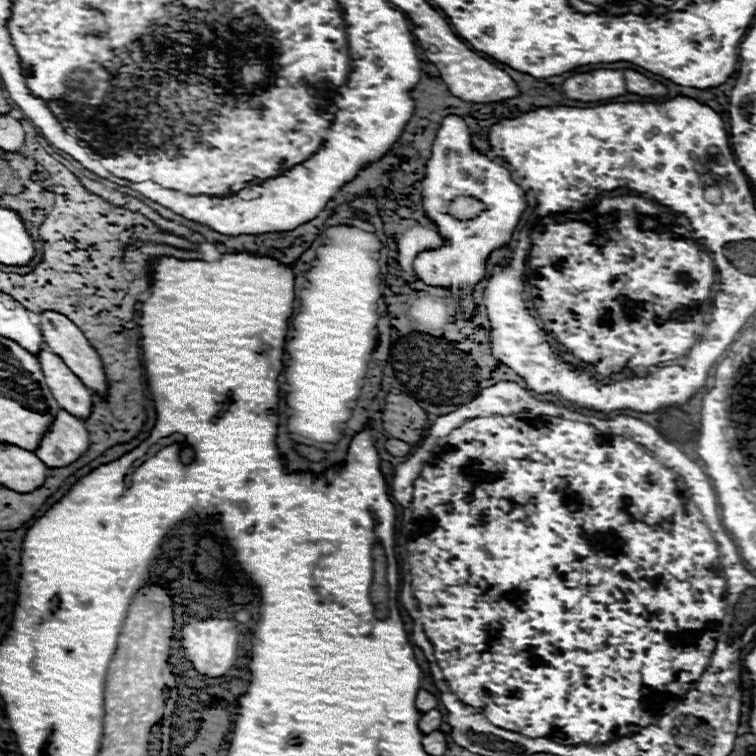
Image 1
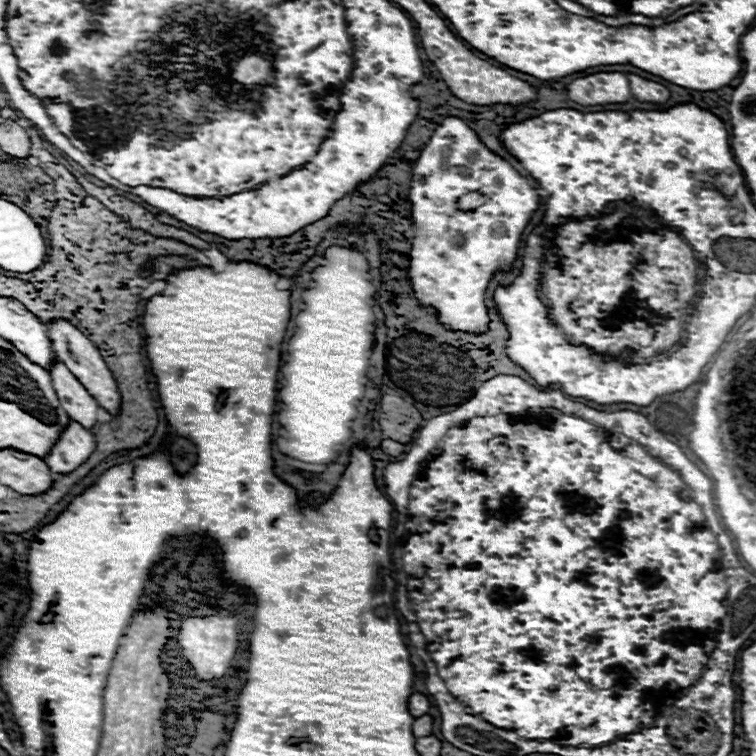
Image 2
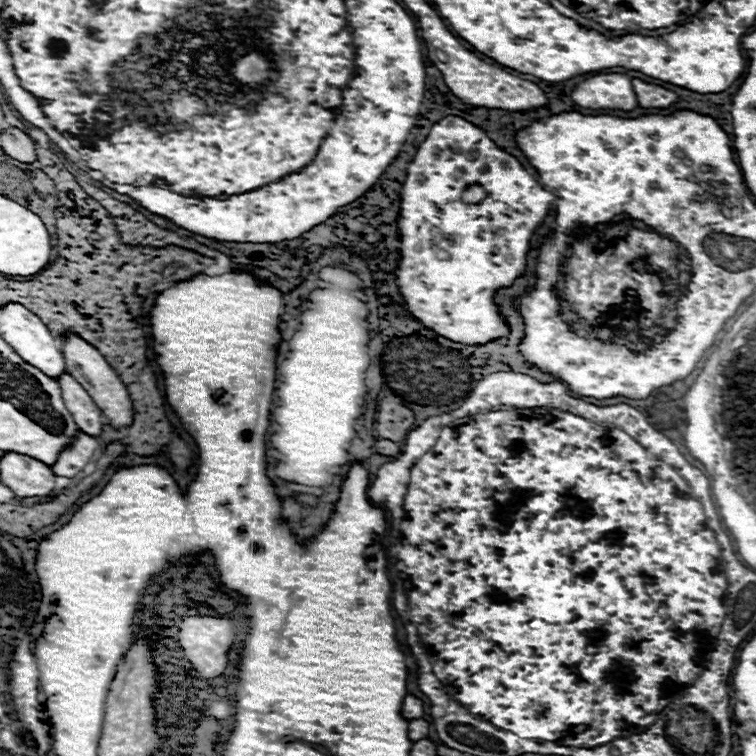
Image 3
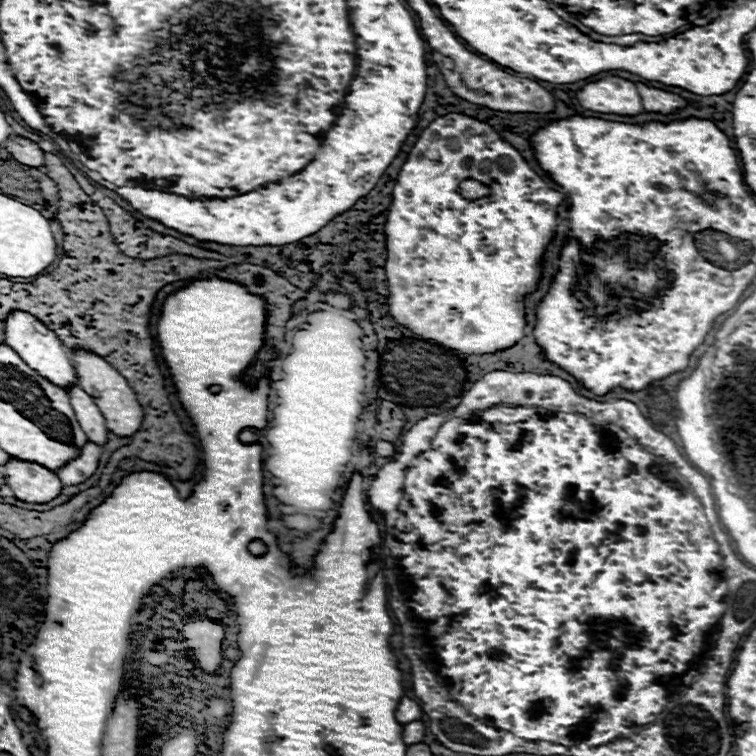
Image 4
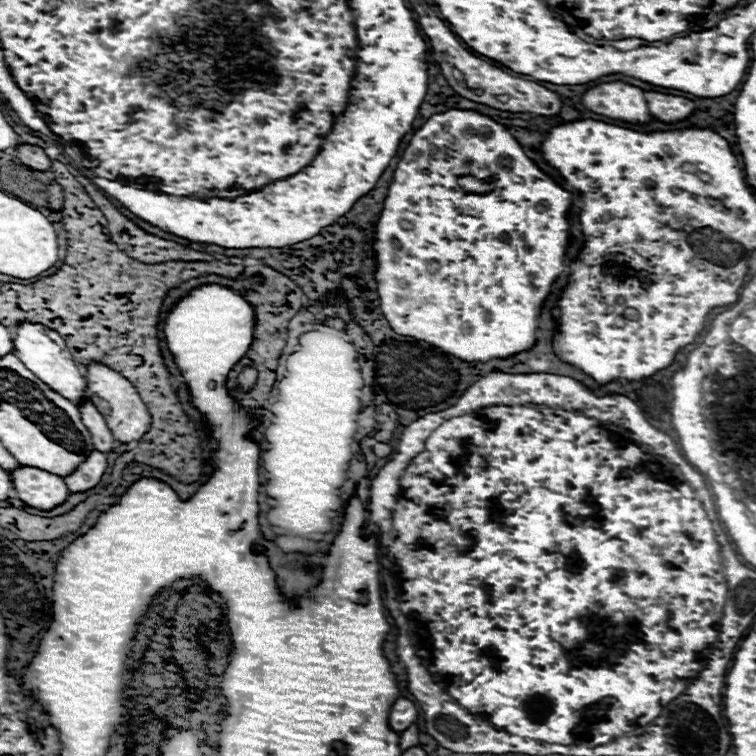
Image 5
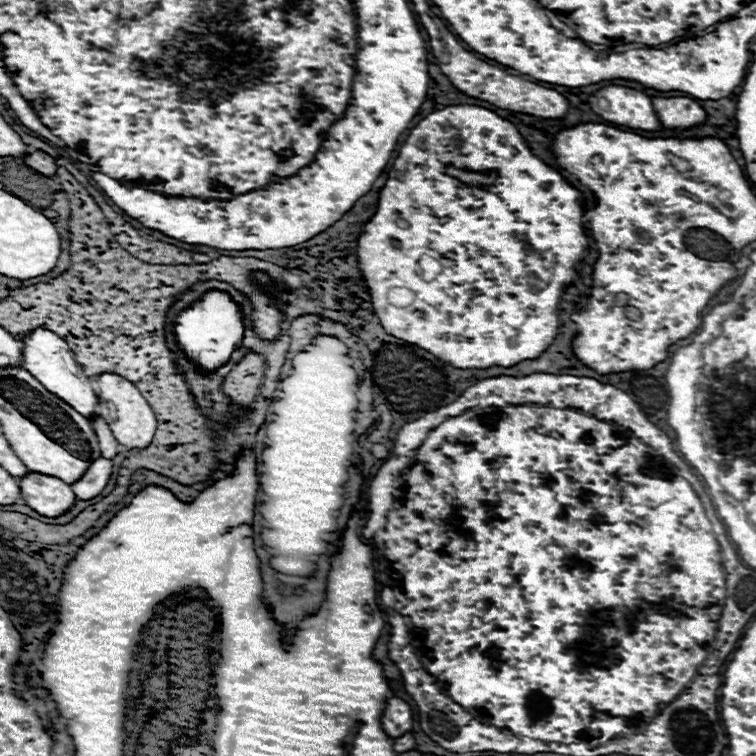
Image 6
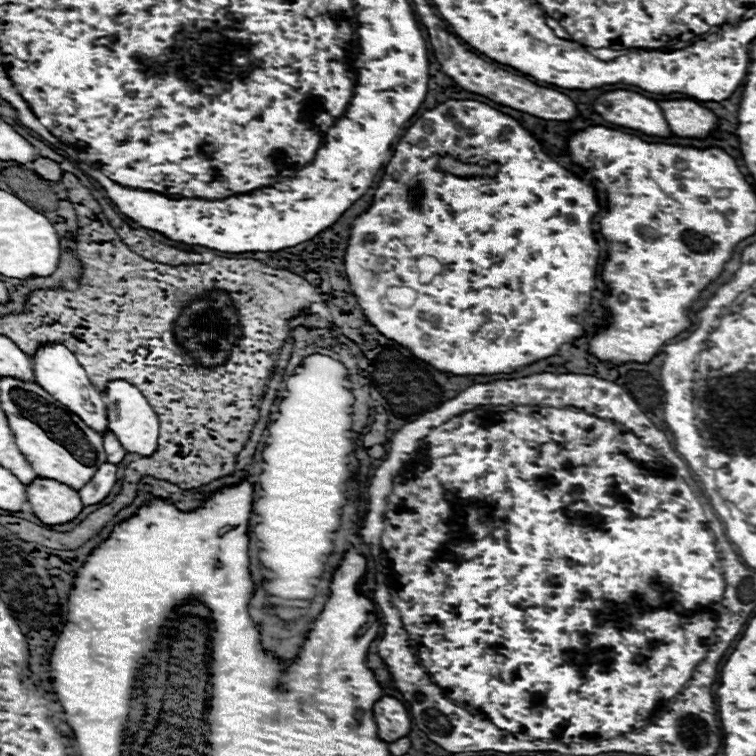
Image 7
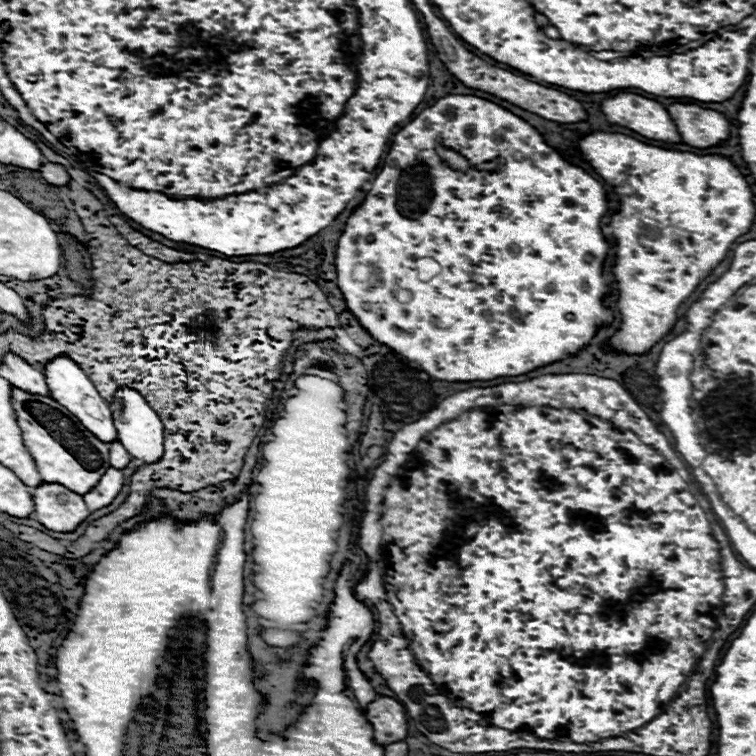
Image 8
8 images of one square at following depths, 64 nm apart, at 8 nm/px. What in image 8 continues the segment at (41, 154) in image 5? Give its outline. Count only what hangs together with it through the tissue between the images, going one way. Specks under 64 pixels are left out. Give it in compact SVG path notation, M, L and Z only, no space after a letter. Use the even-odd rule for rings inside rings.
M46 162L46 164L40 166L38 172L42 174L42 178L44 178L48 184L54 184L54 186L64 186L64 184L68 184L68 180L70 180L70 176L68 176L68 172L64 170L62 164Z

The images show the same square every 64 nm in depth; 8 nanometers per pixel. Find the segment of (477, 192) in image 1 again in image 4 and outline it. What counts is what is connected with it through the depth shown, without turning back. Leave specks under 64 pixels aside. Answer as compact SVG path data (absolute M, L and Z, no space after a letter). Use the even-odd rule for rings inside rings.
M446 114L446 116L436 118L416 140L408 160L402 166L402 172L398 176L398 182L394 186L392 196L394 196L394 200L392 200L392 206L388 212L388 220L386 220L386 244L388 244L386 278L388 278L388 290L390 290L388 302L390 302L392 318L396 322L400 322L402 326L406 326L408 330L420 334L426 340L434 340L438 344L444 344L450 350L466 352L466 354L486 354L486 352L504 350L504 348L510 348L516 340L520 340L524 336L524 326L526 326L522 298L536 290L536 284L542 276L540 258L546 252L546 248L550 246L550 242L554 240L556 220L558 220L556 208L564 200L562 194L552 190L548 184L544 184L544 180L526 164L526 160L518 154L518 150L512 148L510 144L506 144L492 130L492 126L478 122L478 120L464 116L464 114ZM462 178L484 178L484 184L494 184L494 188L490 188L490 194L480 198L480 200L464 200L460 196Z

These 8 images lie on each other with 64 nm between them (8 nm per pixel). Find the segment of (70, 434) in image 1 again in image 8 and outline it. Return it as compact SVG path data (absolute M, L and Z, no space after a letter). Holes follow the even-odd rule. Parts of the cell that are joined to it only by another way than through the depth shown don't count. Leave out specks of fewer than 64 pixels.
M110 466L110 468L102 474L102 478L98 480L98 484L96 484L90 492L86 492L86 494L82 496L84 502L86 502L86 506L88 506L88 510L98 510L98 508L108 506L108 504L118 496L122 484L124 484L122 472Z

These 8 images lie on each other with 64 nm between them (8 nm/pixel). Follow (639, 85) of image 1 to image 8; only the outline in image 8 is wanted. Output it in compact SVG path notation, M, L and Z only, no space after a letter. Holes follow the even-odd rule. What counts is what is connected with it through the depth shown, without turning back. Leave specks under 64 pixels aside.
M670 104L666 110L674 120L682 142L690 146L708 148L728 138L728 120L714 110L696 104Z

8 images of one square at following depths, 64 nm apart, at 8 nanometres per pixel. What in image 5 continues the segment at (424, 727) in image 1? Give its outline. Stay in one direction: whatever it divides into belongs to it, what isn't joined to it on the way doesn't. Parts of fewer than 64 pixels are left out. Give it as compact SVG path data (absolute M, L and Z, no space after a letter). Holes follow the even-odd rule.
M412 724L410 728L406 728L402 734L400 734L400 746L402 746L402 750L406 750L406 748L410 748L410 746L418 746L418 726L416 724Z

